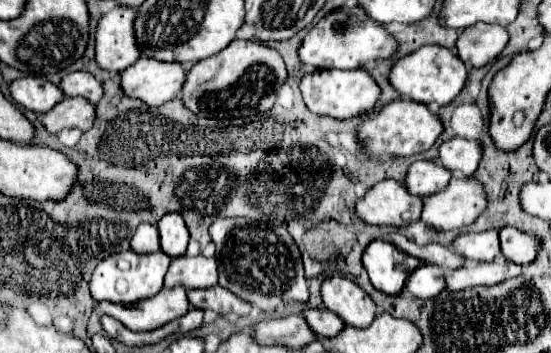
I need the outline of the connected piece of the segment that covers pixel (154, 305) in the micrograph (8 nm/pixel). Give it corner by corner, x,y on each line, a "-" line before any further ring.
164,287
152,299
140,299
140,303
100,303
102,313
112,315
132,331
148,331
162,327
164,323
186,315
190,309
184,287

